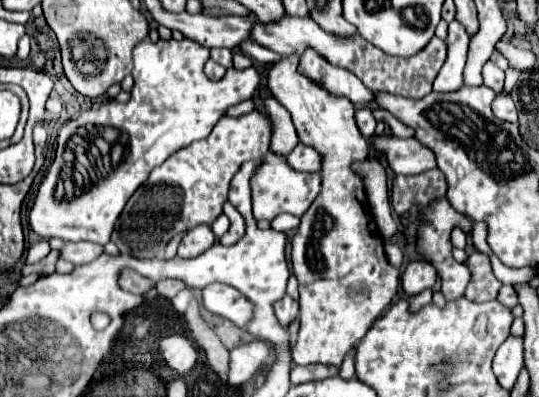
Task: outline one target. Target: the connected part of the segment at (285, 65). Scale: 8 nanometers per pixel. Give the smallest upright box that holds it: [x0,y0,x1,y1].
[269,56,401,366]

